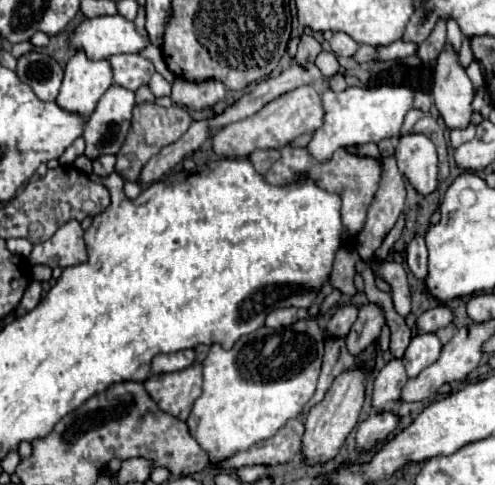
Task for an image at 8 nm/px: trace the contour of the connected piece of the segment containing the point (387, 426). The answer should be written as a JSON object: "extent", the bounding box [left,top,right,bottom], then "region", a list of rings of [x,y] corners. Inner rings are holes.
{"extent":[357,412,399,450],"region":[[[377,412],[373,416],[369,416],[365,422],[359,424],[357,430],[357,446],[361,450],[371,450],[377,444],[385,442],[389,438],[389,434],[395,432],[399,424],[399,416],[395,416],[393,412]]]}

